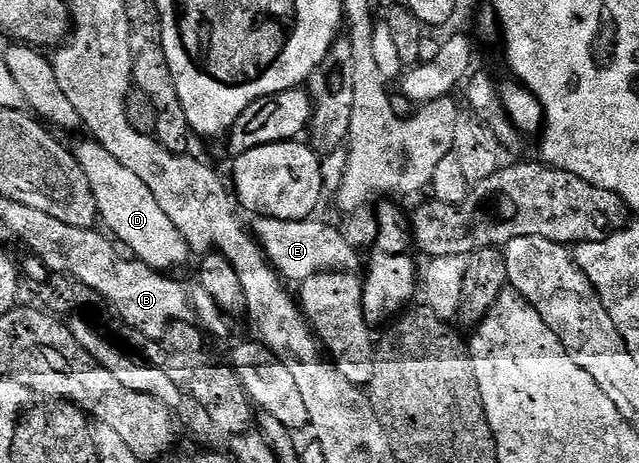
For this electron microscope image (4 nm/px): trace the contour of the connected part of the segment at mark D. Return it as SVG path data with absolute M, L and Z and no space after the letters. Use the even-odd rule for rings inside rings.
M86 137L83 143L73 144L72 150L80 169L84 169L84 177L88 177L88 185L92 185L92 197L96 197L101 222L106 222L105 230L114 239L124 241L139 263L147 263L155 271L170 273L173 267L180 266L188 256L186 242L172 221L168 221L164 209L156 205L152 189L148 189L132 169L124 169L124 165L120 165L120 161L93 138Z

